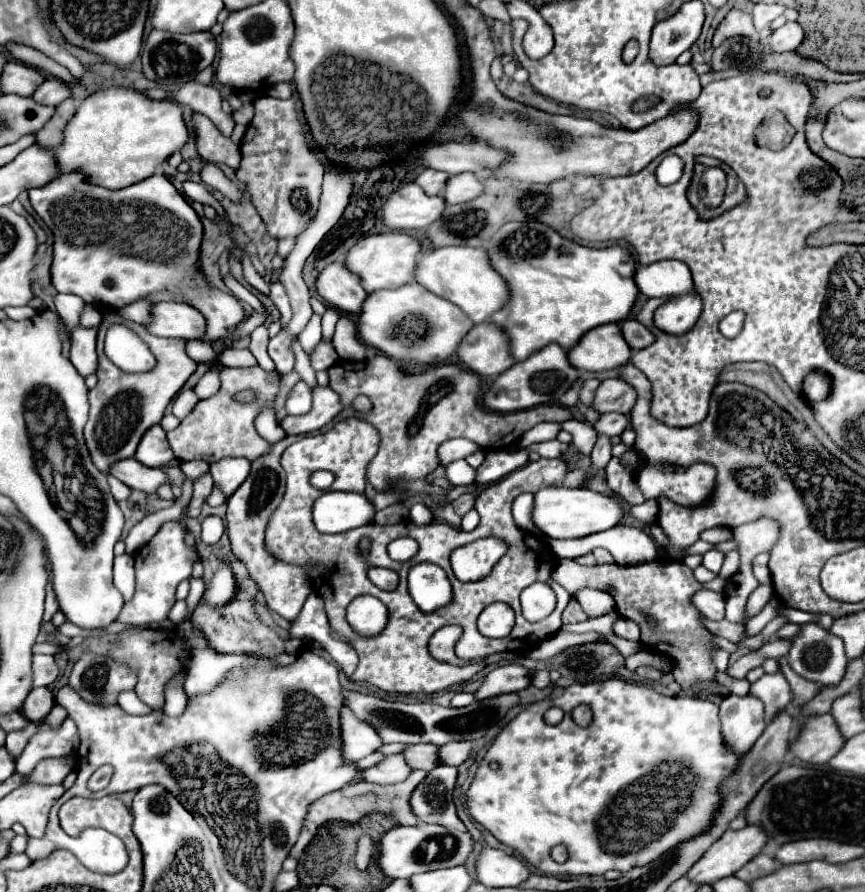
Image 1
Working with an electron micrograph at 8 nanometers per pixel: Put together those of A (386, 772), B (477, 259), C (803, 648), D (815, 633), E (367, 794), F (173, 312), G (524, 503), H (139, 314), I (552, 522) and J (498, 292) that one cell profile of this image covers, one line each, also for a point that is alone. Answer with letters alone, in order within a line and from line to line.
A
B J
C D
E
F
G
H
I

